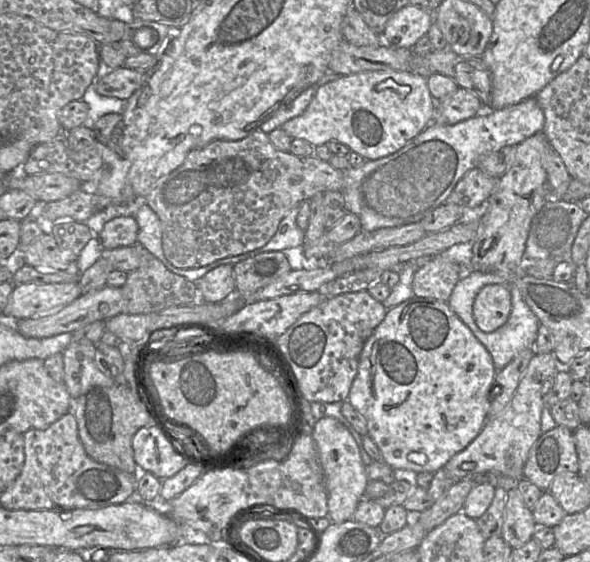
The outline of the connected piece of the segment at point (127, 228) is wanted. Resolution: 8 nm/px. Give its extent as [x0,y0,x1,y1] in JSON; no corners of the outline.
[98,215,138,249]

